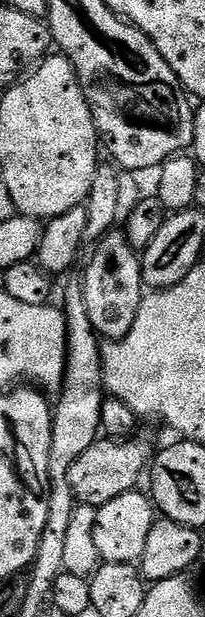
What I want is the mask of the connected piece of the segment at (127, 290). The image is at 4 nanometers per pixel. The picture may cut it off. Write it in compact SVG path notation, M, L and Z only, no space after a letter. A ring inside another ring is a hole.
M111 230L93 245L94 253L86 264L86 277L80 280L84 290L84 302L88 306L88 318L92 318L92 326L98 331L99 337L107 341L123 340L132 330L132 322L136 322L136 314L142 305L144 285L142 282L142 258L139 249L128 242L125 231Z

